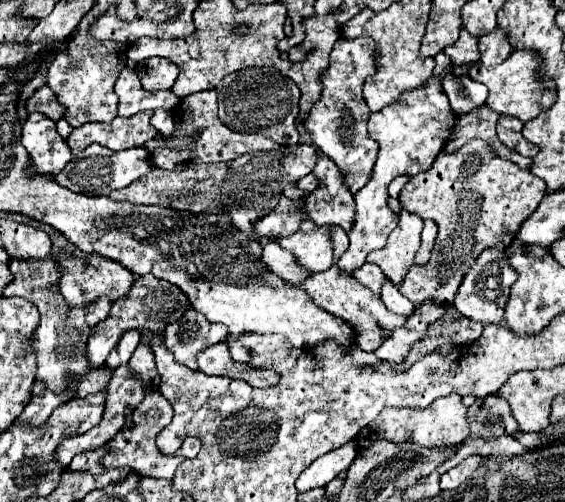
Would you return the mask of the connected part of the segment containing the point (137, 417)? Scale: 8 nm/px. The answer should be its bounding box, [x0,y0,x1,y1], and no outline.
[101,390,183,480]

